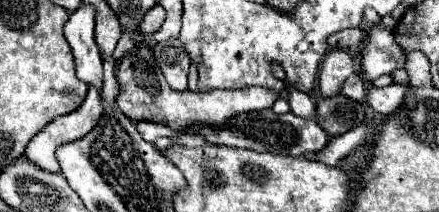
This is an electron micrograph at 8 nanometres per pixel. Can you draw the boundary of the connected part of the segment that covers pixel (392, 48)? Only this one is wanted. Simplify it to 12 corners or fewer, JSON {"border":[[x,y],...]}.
{"border":[[382,24],[362,42],[366,80],[404,68],[402,48]]}

